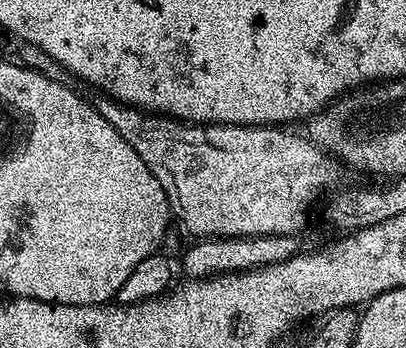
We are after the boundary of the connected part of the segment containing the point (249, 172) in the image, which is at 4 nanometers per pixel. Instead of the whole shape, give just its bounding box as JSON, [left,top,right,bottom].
[94,96,341,238]

